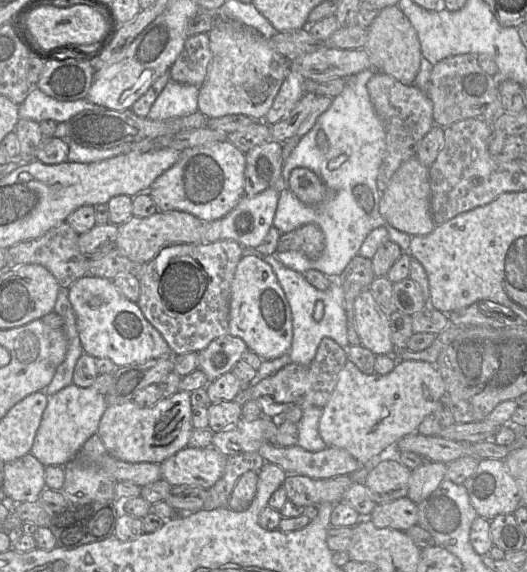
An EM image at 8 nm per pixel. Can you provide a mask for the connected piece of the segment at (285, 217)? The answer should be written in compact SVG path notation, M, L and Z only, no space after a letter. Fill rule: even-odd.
M370 68L346 78L342 92L333 97L328 109L317 118L313 127L285 159L273 226L282 235L313 223L321 229L325 238L323 252L316 260L310 260L296 251L276 253L277 259L285 267L301 274L307 270L318 270L330 280L339 278L350 260L358 254L367 235L381 226L387 228L389 240L397 243L403 252L408 251L412 236L392 227L379 212L381 192L377 188L377 175L385 150L385 131L367 91L367 82L376 72ZM318 132L324 132L328 138L326 151L317 146ZM340 155L346 155L346 161L339 168L330 170L329 161ZM295 168L310 169L322 180L326 186L326 196L320 203L305 204L289 187L284 187L289 186L290 174Z

